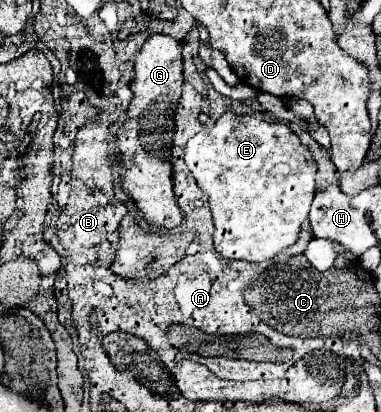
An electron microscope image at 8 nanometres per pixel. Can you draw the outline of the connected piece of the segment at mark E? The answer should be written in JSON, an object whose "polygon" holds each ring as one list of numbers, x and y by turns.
{"polygon":[[226,111,212,125,198,131,184,149,184,161,198,181,200,189,208,195,210,211,214,215,214,247,226,259,244,259,260,263,276,257,282,249,292,247,298,239,302,223,316,193,316,161,298,135,280,123,268,123,254,115,238,115]]}

